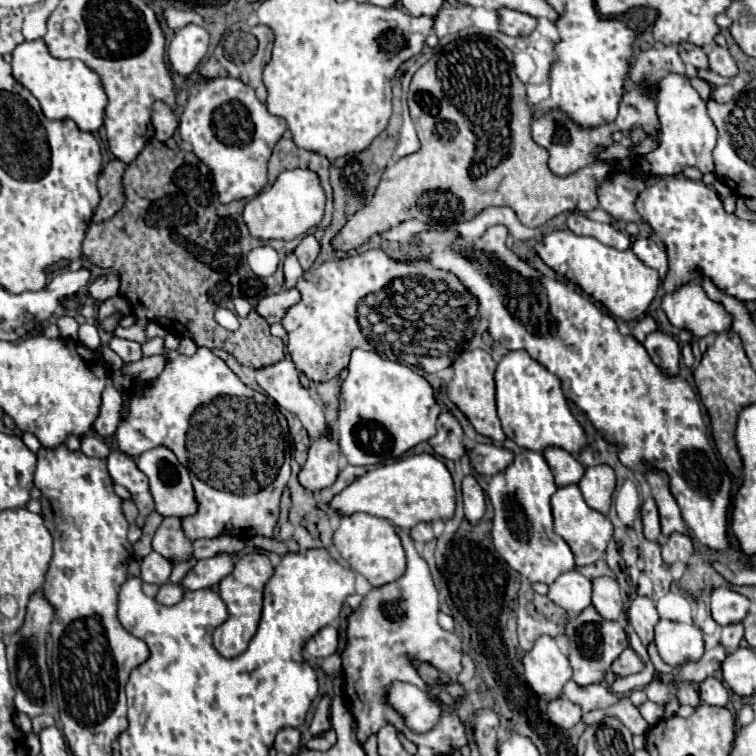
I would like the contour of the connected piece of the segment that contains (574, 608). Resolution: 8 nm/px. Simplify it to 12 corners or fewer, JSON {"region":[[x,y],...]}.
{"region":[[574,569],[550,585],[548,597],[570,615],[592,605],[592,583]]}

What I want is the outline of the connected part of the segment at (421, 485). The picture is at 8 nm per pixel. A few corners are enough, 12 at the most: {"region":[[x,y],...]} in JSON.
{"region":[[422,453],[378,465],[328,503],[410,529],[450,519],[446,465]]}

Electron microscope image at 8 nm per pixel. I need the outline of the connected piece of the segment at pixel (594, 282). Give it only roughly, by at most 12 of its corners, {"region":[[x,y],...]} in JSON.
{"region":[[570,229],[536,253],[612,315],[642,317],[660,285],[630,249]]}

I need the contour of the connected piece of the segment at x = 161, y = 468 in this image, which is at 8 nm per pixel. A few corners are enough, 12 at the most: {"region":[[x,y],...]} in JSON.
{"region":[[170,449],[142,453],[156,511],[196,513],[188,469]]}

